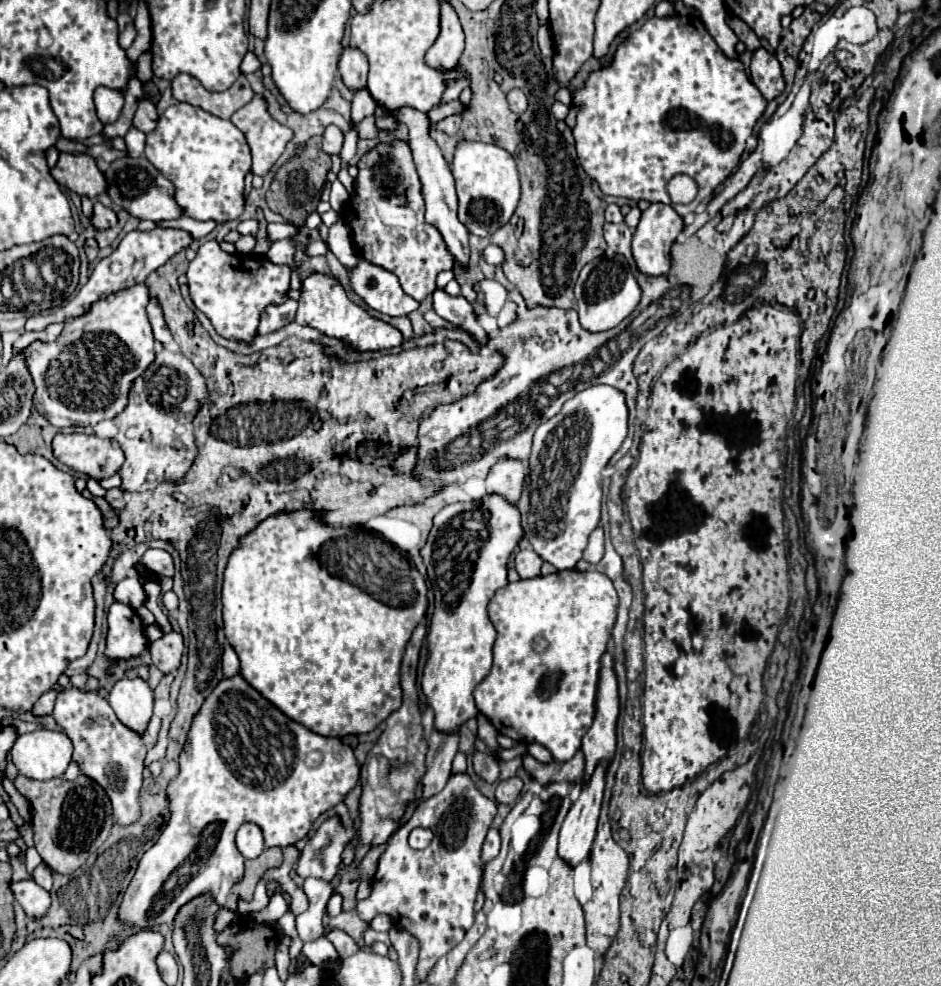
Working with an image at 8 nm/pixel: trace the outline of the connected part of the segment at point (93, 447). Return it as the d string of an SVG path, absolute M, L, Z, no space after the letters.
M58 434L52 450L62 464L96 480L114 476L124 464L124 452L112 440L100 440L94 434Z

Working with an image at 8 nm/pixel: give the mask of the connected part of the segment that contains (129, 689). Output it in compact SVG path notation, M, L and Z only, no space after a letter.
M126 678L114 684L108 696L108 704L124 726L128 726L138 736L144 736L152 718L152 694L154 692L140 678Z

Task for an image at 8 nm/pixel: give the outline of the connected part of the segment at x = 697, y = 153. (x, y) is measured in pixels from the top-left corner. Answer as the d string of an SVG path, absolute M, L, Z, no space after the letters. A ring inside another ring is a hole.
M666 16L666 18L650 18L642 24L642 28L634 30L628 34L628 38L624 42L618 44L614 58L608 66L602 66L594 72L590 72L590 76L584 80L582 88L572 88L572 106L576 108L576 126L572 128L574 140L576 140L576 152L578 152L578 160L584 168L584 172L598 182L600 190L604 194L610 196L624 196L624 198L632 198L632 200L648 200L648 202L662 202L662 204L670 204L670 196L666 192L666 184L672 176L676 174L688 174L696 180L698 184L698 196L694 202L682 206L682 204L674 204L676 212L680 216L686 216L690 212L696 212L698 204L702 200L708 200L714 190L732 174L732 170L740 164L740 156L744 152L746 140L752 136L752 130L756 126L756 122L760 120L764 108L766 108L766 100L764 96L758 92L758 88L748 80L742 62L740 60L730 60L724 56L724 52L718 48L718 44L714 42L714 38L708 34L708 30L704 30L704 24L700 22L700 18L690 18L690 16Z

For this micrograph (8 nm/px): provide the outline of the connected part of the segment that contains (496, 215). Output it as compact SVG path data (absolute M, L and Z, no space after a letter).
M460 142L454 154L452 174L460 202L458 218L470 234L490 236L512 218L520 200L520 180L516 162L504 148L484 142Z

